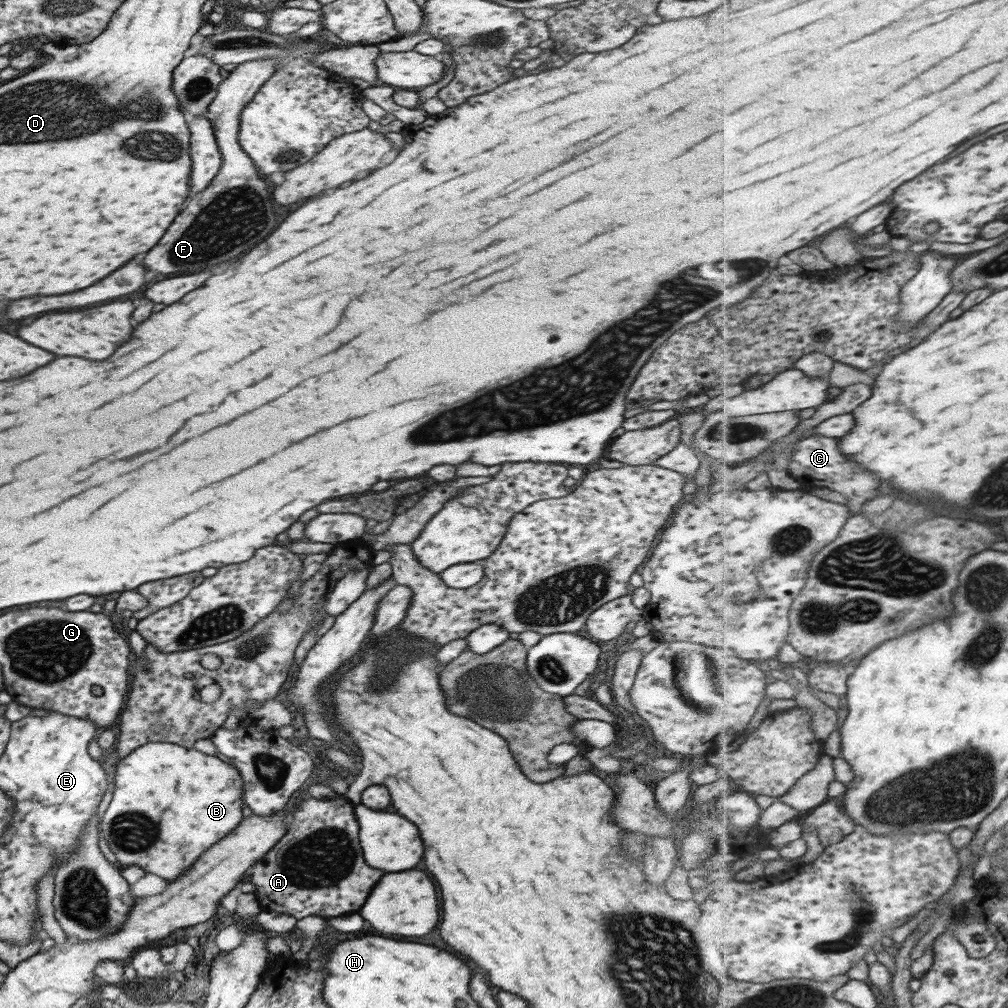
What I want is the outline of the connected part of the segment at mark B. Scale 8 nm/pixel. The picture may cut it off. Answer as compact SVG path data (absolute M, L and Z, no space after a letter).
M145 743L139 746L137 750L133 750L119 759L115 766L115 774L113 776L113 798L107 806L103 816L101 816L100 833L103 836L103 840L115 855L120 865L137 866L145 873L155 874L166 881L173 881L183 875L187 869L189 869L189 862L193 867L193 862L199 858L199 854L203 854L207 848L211 848L215 842L219 842L227 832L231 833L233 828L237 828L241 823L241 805L242 805L242 778L238 773L238 770L220 759L217 759L215 755L207 755L201 753L195 749L189 750L189 748L183 748L178 744L173 743Z

